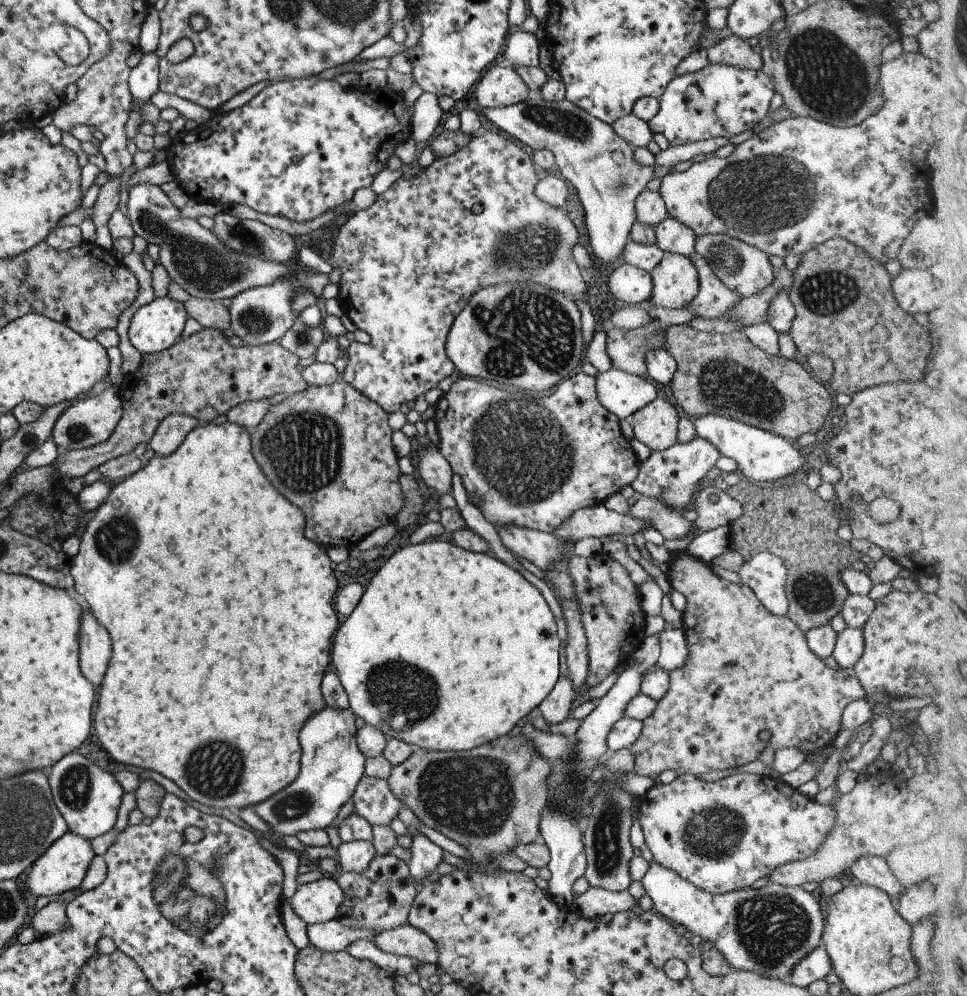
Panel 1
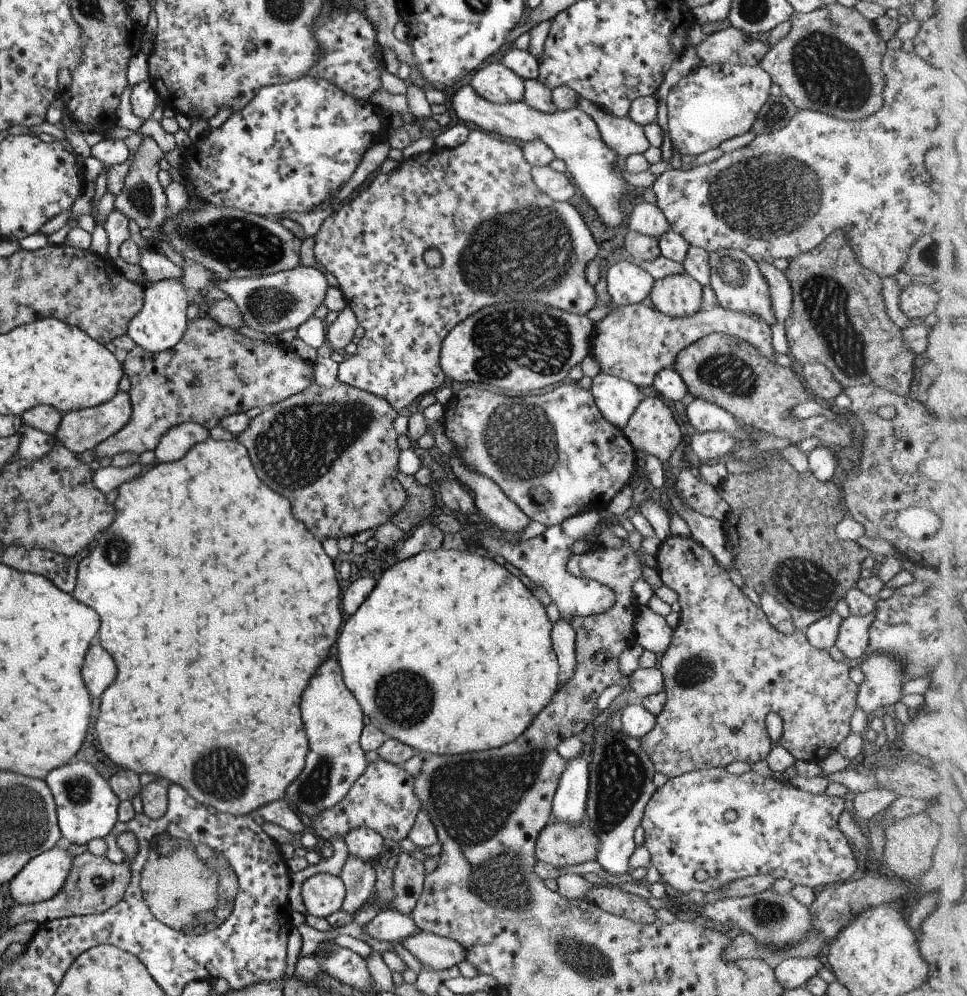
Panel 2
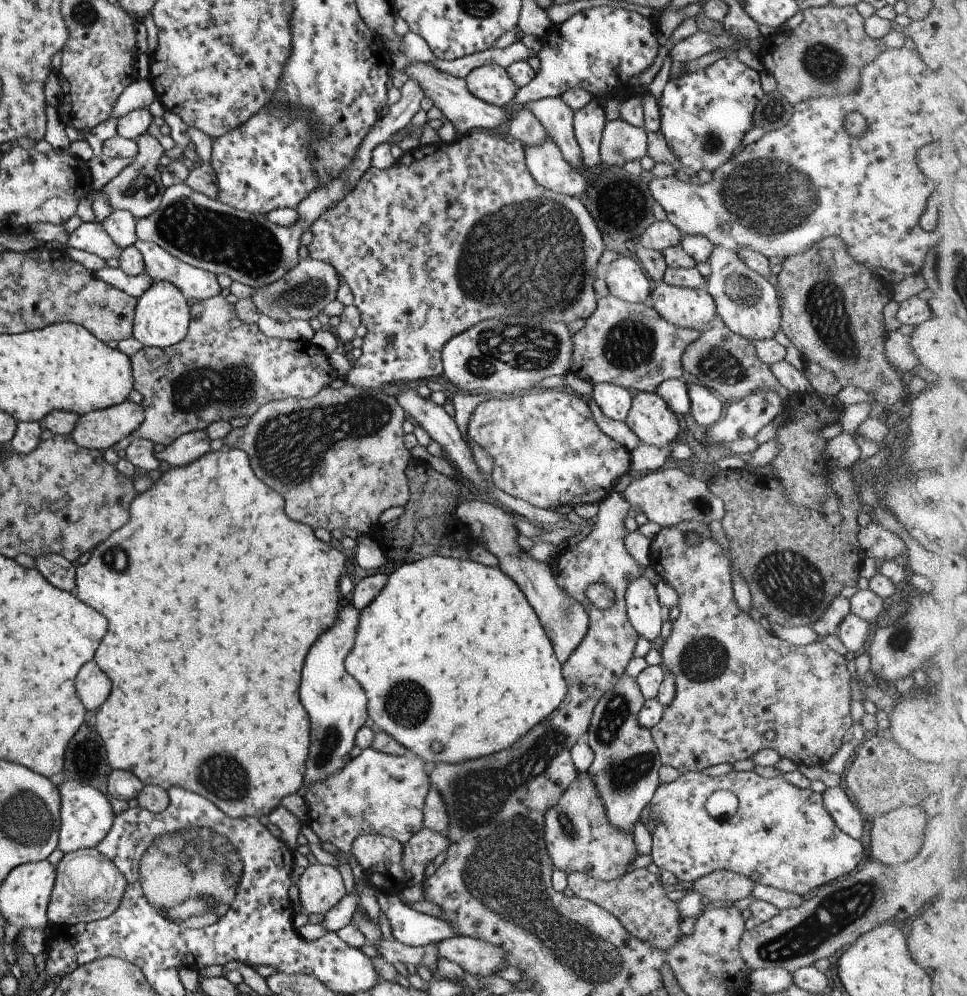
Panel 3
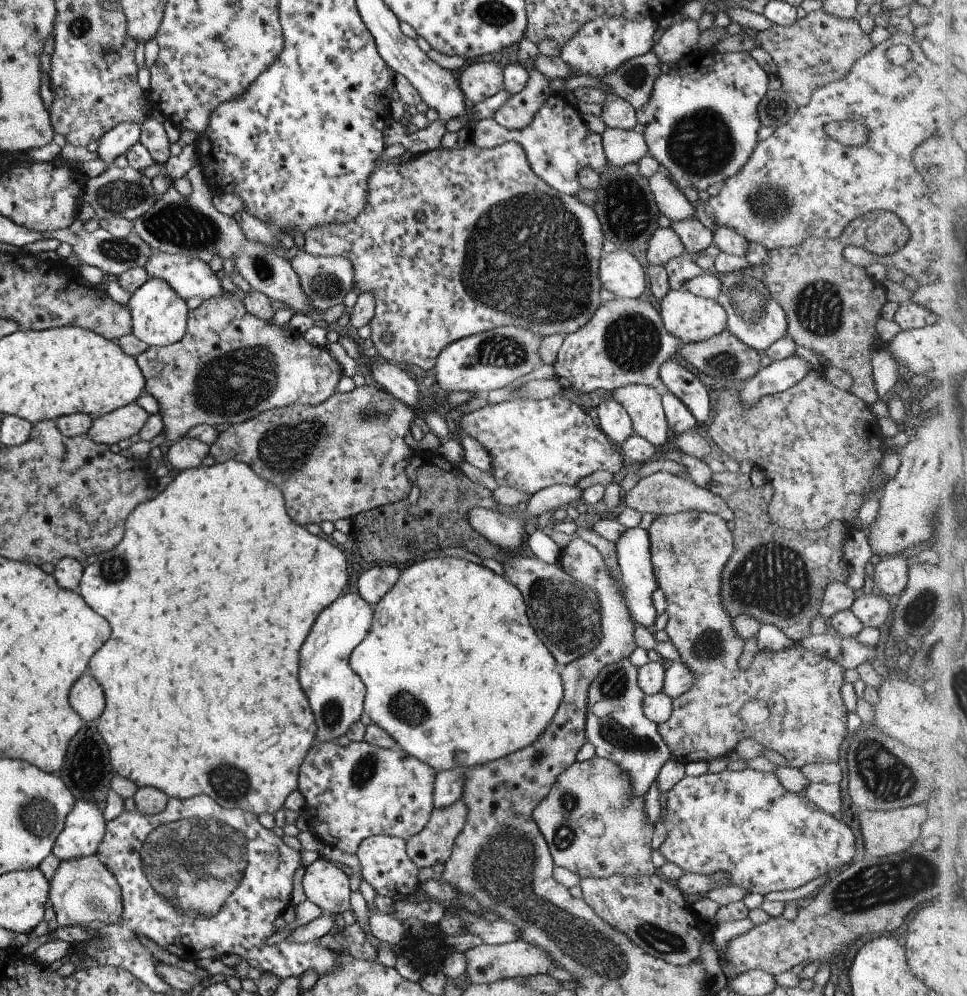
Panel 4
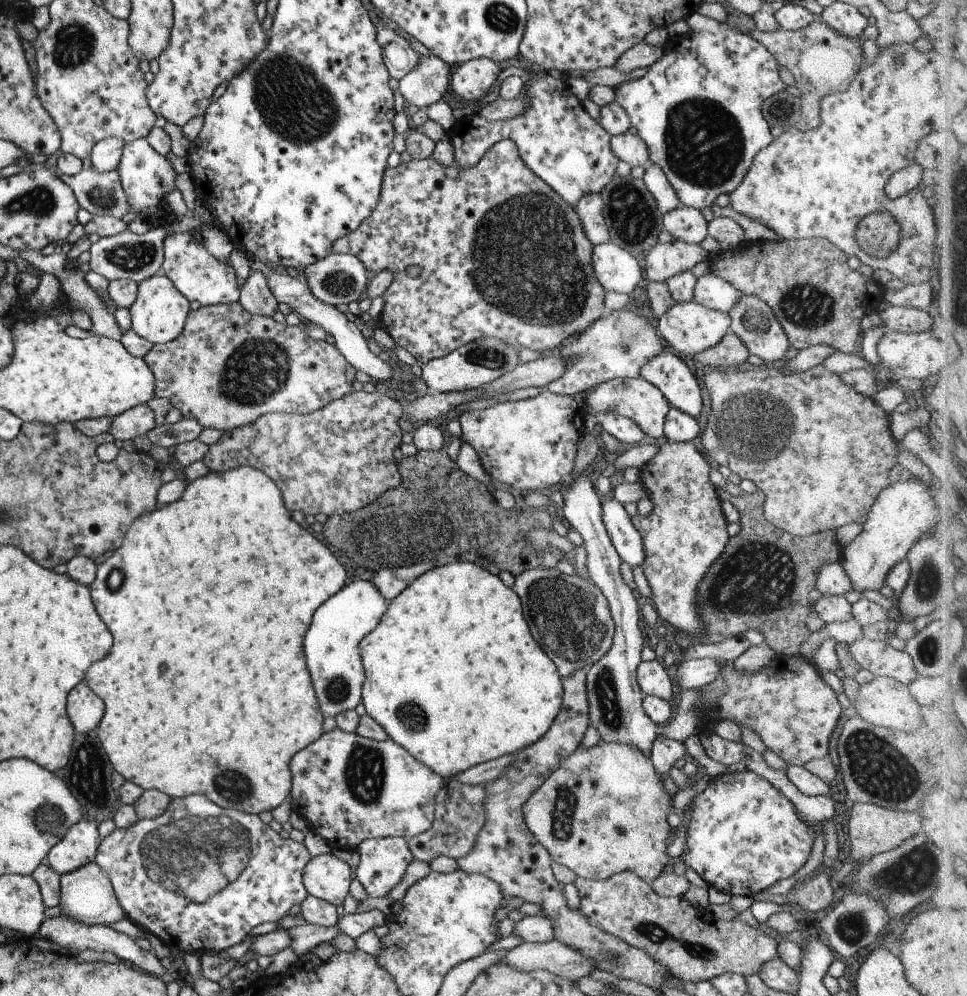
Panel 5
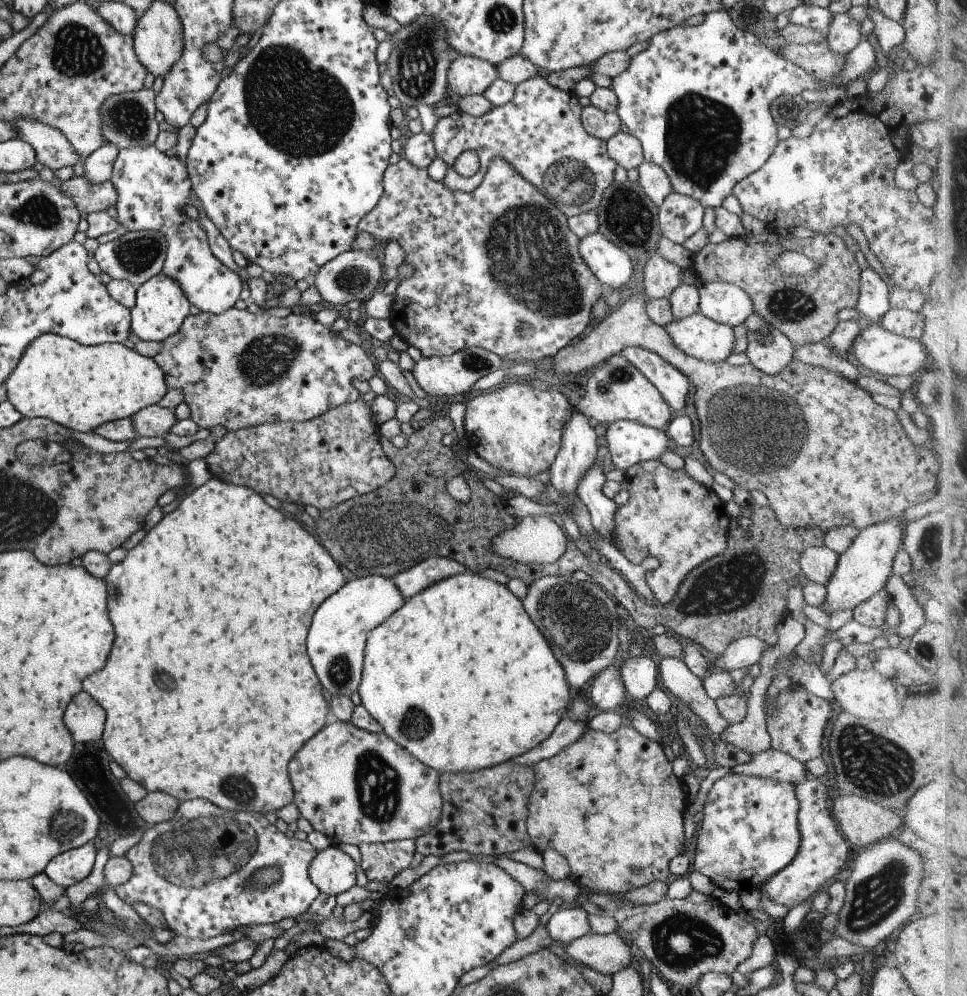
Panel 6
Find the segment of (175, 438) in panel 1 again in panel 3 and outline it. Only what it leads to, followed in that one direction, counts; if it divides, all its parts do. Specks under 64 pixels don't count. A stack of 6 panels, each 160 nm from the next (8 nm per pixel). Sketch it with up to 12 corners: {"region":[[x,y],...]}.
{"region":[[204,430],[182,434],[158,453],[164,466],[185,466],[209,453]]}

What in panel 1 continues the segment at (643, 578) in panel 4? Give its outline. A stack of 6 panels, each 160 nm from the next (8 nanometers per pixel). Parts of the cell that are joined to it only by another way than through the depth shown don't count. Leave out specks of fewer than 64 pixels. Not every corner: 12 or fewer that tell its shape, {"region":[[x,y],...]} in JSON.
{"region":[[663,627],[656,636],[655,668],[667,673],[687,658],[683,630]]}

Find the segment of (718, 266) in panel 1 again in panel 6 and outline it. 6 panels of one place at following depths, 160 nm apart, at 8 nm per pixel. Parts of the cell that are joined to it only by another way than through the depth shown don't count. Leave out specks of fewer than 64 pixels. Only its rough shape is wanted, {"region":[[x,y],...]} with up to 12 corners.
{"region":[[757,313],[745,325],[749,363],[781,372],[795,346]]}

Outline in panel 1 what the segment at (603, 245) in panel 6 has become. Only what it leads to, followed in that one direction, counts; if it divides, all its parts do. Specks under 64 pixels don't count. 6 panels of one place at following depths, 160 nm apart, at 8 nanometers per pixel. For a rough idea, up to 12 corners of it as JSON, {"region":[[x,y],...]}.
{"region":[[629,264],[607,280],[617,303],[640,305],[652,292],[650,274]]}

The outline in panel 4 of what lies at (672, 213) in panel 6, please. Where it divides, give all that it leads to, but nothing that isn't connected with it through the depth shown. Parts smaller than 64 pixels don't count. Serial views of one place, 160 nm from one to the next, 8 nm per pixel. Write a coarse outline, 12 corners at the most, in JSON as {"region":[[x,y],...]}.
{"region":[[695,217],[670,227],[692,256],[713,244],[713,234]]}

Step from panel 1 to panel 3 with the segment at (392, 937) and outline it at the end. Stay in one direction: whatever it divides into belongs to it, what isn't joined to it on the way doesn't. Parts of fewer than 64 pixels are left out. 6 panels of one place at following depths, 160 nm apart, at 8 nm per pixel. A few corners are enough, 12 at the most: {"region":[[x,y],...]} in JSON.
{"region":[[461,936],[437,944],[437,957],[474,977],[506,967],[500,946]]}

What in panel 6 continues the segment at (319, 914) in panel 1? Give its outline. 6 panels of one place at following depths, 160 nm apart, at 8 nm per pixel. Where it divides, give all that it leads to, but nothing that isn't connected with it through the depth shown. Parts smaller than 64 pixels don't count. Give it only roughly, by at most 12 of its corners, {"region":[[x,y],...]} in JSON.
{"region":[[336,845],[308,866],[320,893],[337,896],[355,885],[355,861]]}

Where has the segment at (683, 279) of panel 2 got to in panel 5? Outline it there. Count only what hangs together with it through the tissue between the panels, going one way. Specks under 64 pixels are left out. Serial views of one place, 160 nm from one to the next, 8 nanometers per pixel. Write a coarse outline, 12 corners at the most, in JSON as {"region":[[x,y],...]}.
{"region":[[691,300],[657,319],[675,353],[693,356],[730,329],[728,314]]}

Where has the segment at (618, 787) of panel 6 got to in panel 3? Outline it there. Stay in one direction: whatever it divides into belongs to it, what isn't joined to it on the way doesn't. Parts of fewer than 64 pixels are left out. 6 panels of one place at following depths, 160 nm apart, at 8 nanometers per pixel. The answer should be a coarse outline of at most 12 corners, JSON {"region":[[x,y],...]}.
{"region":[[587,770],[543,813],[552,866],[600,881],[638,855]]}

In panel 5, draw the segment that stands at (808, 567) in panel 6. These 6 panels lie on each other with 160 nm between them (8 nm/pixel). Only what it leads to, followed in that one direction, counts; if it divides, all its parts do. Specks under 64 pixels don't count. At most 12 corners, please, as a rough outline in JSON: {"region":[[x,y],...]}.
{"region":[[840,561],[816,570],[814,595],[850,592]]}

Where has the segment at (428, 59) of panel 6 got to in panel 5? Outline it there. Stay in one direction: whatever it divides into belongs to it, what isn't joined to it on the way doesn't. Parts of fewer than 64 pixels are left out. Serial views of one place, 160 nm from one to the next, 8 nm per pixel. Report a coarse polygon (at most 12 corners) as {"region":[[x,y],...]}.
{"region":[[419,55],[398,80],[405,105],[441,101],[449,66]]}

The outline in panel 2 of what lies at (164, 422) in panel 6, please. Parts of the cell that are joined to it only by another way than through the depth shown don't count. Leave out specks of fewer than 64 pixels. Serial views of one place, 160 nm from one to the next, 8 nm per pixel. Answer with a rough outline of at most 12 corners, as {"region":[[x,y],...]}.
{"region":[[127,393],[65,413],[53,435],[78,455],[128,423]]}

